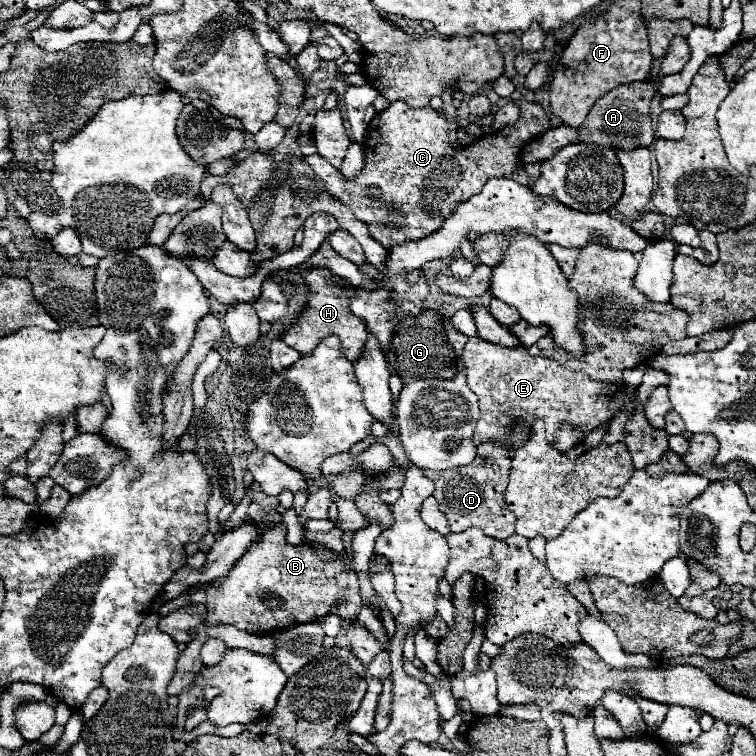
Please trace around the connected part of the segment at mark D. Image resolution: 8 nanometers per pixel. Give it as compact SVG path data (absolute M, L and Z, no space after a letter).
M483 442L479 446L479 456L473 464L465 468L451 468L445 472L425 472L427 478L435 482L433 496L437 498L441 510L445 512L451 532L463 532L471 526L481 528L487 536L505 540L515 534L515 514L507 510L505 490L511 470L511 452L501 442Z

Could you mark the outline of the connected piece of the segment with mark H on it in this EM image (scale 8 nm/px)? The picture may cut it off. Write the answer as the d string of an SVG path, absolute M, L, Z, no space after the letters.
M313 266L307 270L299 270L299 274L303 276L303 282L309 288L309 298L305 302L303 314L299 314L299 318L281 332L281 340L285 344L289 344L291 348L295 348L297 352L309 354L309 352L313 352L313 348L317 348L319 340L323 340L329 334L337 334L343 344L343 354L353 362L363 352L367 326L365 326L365 320L361 320L349 312L349 302L353 300L351 286L341 282L341 278L329 268Z

